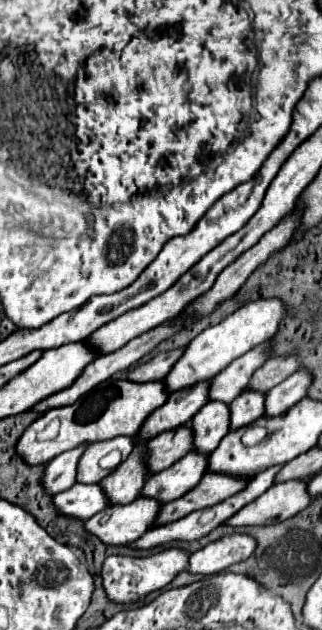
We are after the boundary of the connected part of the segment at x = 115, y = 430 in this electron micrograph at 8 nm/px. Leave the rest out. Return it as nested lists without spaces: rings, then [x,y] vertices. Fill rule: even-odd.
[[[106,380],[98,386],[94,386],[90,392],[78,398],[74,406],[54,408],[48,410],[44,416],[40,416],[36,422],[32,422],[24,434],[18,438],[16,454],[28,464],[48,464],[58,454],[72,450],[80,444],[92,444],[92,442],[104,442],[112,440],[116,436],[134,436],[142,422],[166,402],[168,392],[164,390],[162,382],[146,382],[146,384],[132,384],[126,380]],[[52,420],[60,420],[60,432],[52,440],[38,440],[38,434],[44,426],[48,426]]]

